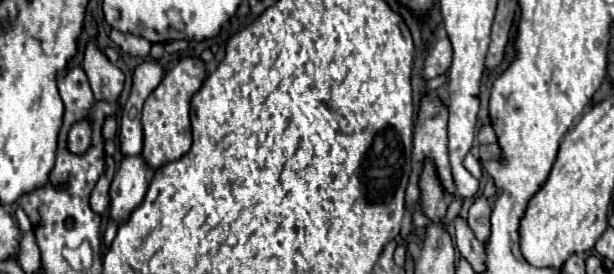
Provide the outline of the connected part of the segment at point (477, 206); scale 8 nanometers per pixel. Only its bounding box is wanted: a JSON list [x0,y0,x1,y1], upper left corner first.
[467,196,491,242]

